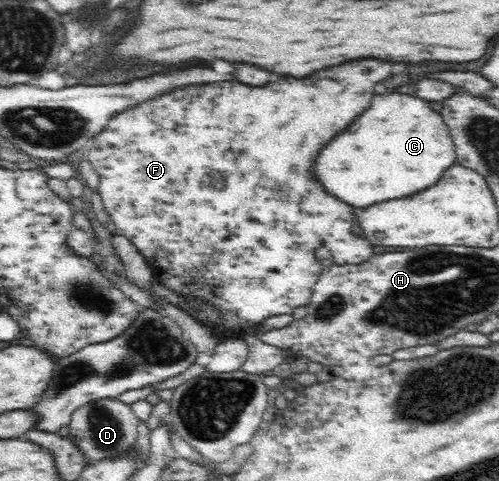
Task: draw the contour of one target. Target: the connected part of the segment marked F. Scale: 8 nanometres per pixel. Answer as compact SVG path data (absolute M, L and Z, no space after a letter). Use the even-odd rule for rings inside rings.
M364 59L358 63L334 67L328 71L312 73L308 77L281 76L279 80L270 80L262 86L242 85L236 81L212 83L204 87L178 87L169 89L166 93L156 94L151 98L136 102L134 107L111 115L105 121L98 133L92 136L96 143L94 149L88 151L88 159L92 167L100 175L100 197L103 206L109 213L116 233L127 237L151 265L153 277L163 283L168 289L173 289L179 295L197 297L204 304L212 306L220 314L220 323L214 325L217 336L232 336L254 329L259 332L259 326L269 318L280 315L291 315L294 309L310 304L310 293L313 292L314 281L322 273L322 263L316 258L316 249L325 247L330 251L334 263L346 265L347 262L362 262L374 253L374 246L364 236L358 236L351 227L350 204L332 197L330 192L322 187L320 181L314 179L314 161L320 149L330 143L338 131L344 131L352 125L358 115L366 110L366 101L374 97L374 85L384 81L392 71L390 63Z

